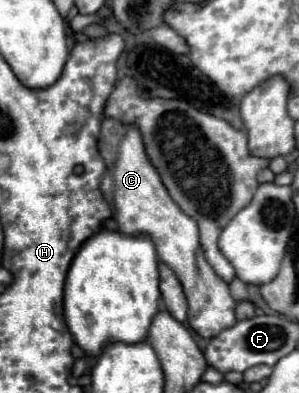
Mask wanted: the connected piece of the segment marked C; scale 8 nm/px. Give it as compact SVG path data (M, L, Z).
M104 119L100 131L100 155L106 163L106 183L102 181L102 193L110 193L110 205L114 209L114 219L118 229L126 235L148 235L156 245L156 255L164 261L184 287L188 301L188 325L204 339L216 337L220 331L234 327L234 307L236 301L214 269L204 259L204 251L198 239L198 225L188 217L168 195L160 181L158 171L150 165L140 131L132 125L122 125L114 119Z

